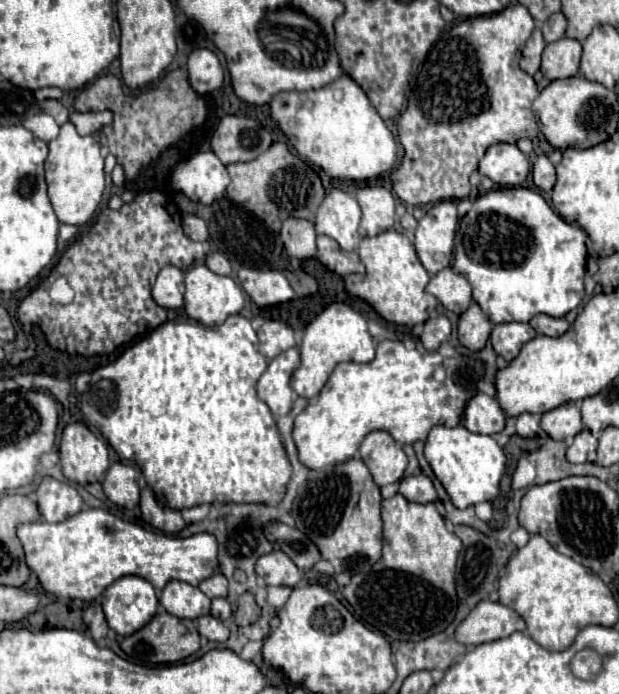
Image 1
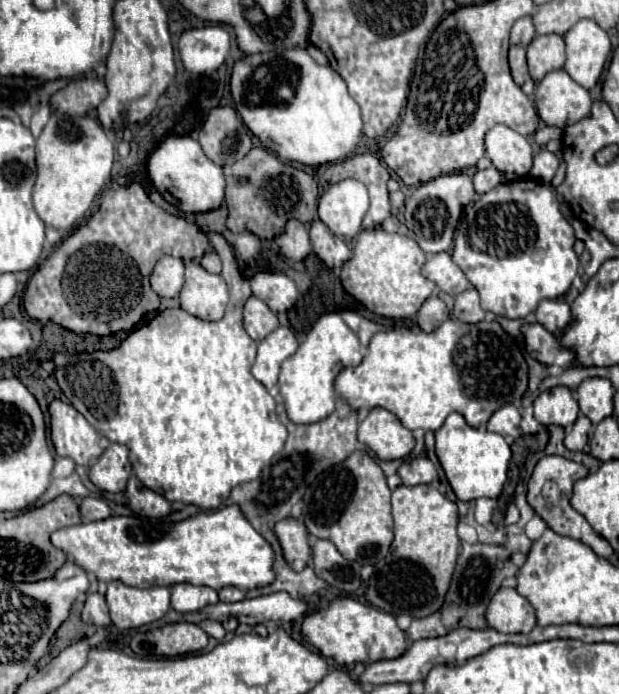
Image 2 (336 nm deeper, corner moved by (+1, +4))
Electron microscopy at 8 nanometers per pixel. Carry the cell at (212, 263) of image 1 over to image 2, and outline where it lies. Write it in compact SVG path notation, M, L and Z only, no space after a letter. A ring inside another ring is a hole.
M207 249L203 259L201 259L201 267L207 269L209 273L221 273L221 259L213 249Z

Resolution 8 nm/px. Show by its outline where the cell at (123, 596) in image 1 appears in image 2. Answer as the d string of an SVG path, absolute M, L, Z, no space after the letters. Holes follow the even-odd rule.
M111 581L107 587L107 605L111 621L119 631L141 627L161 619L169 611L171 593L167 587L139 589L121 581Z

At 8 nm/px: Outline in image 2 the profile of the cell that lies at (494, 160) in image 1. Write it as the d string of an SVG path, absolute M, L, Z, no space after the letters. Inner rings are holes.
M495 125L485 135L485 151L493 165L503 173L525 177L531 171L533 149L529 141L507 125Z

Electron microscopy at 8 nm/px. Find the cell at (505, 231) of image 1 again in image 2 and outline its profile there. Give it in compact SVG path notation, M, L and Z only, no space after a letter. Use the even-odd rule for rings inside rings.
M519 179L505 185L501 183L491 191L477 195L471 211L473 213L465 213L465 217L461 217L455 229L453 261L479 291L481 307L485 311L493 311L507 319L523 319L537 309L541 299L557 299L567 293L579 267L577 253L573 251L575 231L561 215L559 201L547 185L531 179Z

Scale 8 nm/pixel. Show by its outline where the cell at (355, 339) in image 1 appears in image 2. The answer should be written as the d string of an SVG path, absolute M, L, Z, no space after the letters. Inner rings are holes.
M350 309L328 312L317 319L313 329L307 333L307 339L299 345L297 353L281 363L281 373L277 377L277 383L271 389L267 389L271 397L275 399L275 413L277 413L277 405L283 405L285 413L289 415L293 423L309 425L309 423L317 423L329 417L335 411L335 387L333 385L335 385L339 371L345 367L359 365L367 349L367 347L363 349L361 341L359 343L359 335L357 335L363 319L367 318L358 311Z

